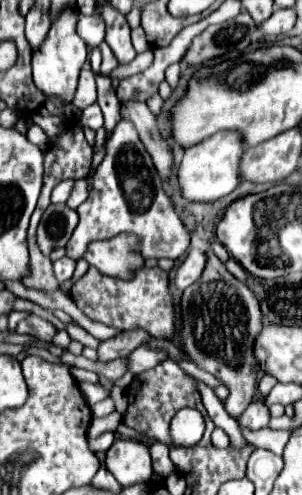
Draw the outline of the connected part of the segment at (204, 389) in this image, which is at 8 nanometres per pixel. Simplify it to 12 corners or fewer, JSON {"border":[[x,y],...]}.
{"border":[[198,381],[204,407],[232,445],[246,443],[238,423],[206,383]]}

